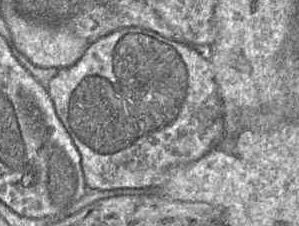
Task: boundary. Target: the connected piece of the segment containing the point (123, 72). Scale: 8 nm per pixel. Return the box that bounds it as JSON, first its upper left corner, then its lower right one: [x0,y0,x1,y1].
[47,27,224,190]

